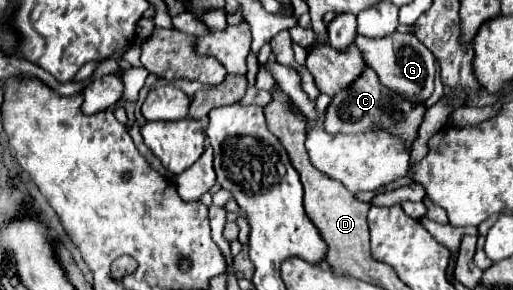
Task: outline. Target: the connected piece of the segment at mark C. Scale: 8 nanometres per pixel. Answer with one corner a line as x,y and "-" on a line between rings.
365,66
361,76
349,84
349,88
337,92
331,98
331,104
325,110
323,130
329,134
355,134
355,132
369,132
369,128
393,128
399,136
407,140
407,144
413,144
417,138
417,130
425,116
425,104
423,102
411,102
401,98
397,92
385,88
375,70
371,66

